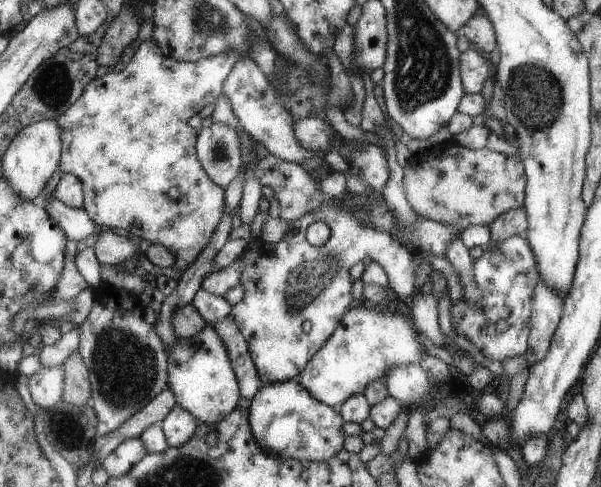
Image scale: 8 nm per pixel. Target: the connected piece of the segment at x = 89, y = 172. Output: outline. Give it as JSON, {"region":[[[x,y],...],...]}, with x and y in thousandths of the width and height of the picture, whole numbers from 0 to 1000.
{"region":[[[250,78],[233,86],[218,123],[206,138],[183,140],[175,154],[165,160],[158,156],[151,162],[141,175],[131,201],[118,218],[113,218],[108,230],[97,234],[92,242],[103,267],[98,345],[106,355],[121,355],[135,372],[140,402],[136,429],[143,431],[146,446],[153,450],[161,468],[168,464],[175,472],[198,468],[198,472],[210,472],[226,495],[238,495],[240,503],[255,499],[273,505],[290,530],[283,548],[295,559],[303,561],[326,534],[339,513],[341,503],[351,493],[351,485],[373,439],[373,386],[368,386],[346,363],[339,343],[334,341],[331,326],[324,320],[324,275],[329,271],[324,271],[324,265],[318,267],[308,251],[314,238],[324,236],[324,230],[298,230],[298,226],[331,226],[348,209],[354,211],[368,193],[369,168],[386,144],[391,127],[393,119],[388,109],[354,113],[321,127],[298,125],[273,113],[261,88]]]}

